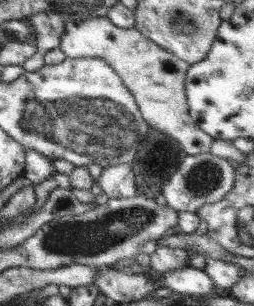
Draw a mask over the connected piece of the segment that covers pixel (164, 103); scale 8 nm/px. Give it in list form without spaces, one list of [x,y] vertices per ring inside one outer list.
[[[107,16],[68,18],[64,22],[64,32],[60,36],[58,48],[70,59],[104,59],[118,73],[126,89],[134,95],[138,110],[149,127],[172,137],[186,155],[198,155],[211,150],[213,137],[202,131],[189,115],[184,82],[190,65],[186,61],[162,49],[136,28],[126,29],[114,25]]]

